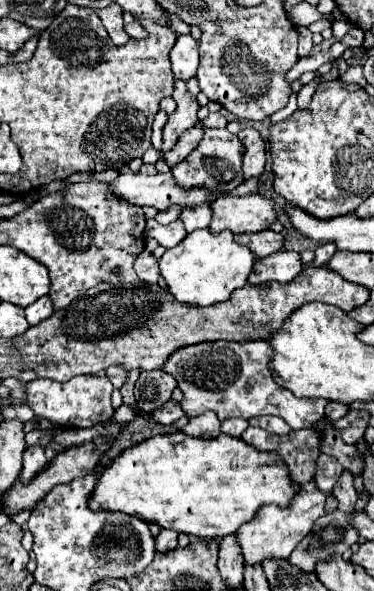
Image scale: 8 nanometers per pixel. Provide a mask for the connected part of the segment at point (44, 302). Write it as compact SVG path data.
M45 295L45 297L39 297L35 303L31 303L25 309L25 319L29 325L37 325L43 319L47 319L51 313L53 313L53 301L49 295Z

